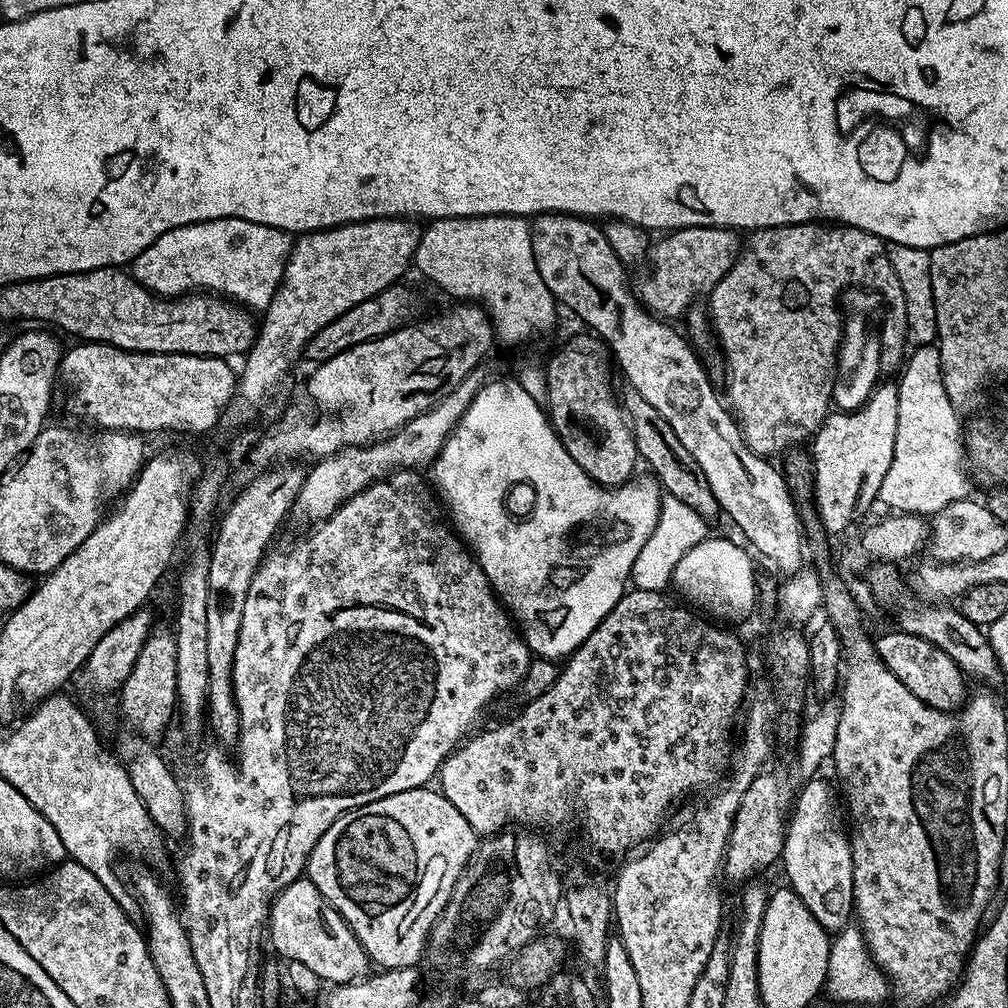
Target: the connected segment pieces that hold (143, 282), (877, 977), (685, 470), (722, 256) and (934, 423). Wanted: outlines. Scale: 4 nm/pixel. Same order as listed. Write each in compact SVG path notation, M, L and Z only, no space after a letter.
M223 216L221 220L203 220L201 224L187 224L162 234L136 256L130 265L130 274L143 288L149 288L157 296L175 298L189 294L215 294L249 310L265 310L283 280L293 243L293 237L280 228Z
M812 778L800 792L800 797L795 797L794 805L790 810L790 819L786 824L784 833L784 851L782 853L782 865L788 875L787 887L802 898L806 910L818 918L818 926L822 926L830 934L835 934L831 941L832 949L826 966L826 978L824 979L824 992L832 1000L840 1004L872 1004L880 1000L886 992L886 977L880 971L880 967L872 961L868 954L868 945L864 943L864 936L859 927L844 928L854 916L854 862L852 861L852 842L849 829L846 827L846 816L842 811L842 800L837 789L832 788L821 778Z
M647 406L641 409L641 412L630 416L630 427L634 442L637 444L639 459L652 467L654 472L652 474L667 495L678 498L678 502L686 502L686 506L690 506L703 520L715 521L715 516L720 516L722 511L717 498L714 498L714 493L710 490L706 475L694 460L694 455L682 446L682 442L678 440L674 431L654 409Z
M690 226L669 231L665 240L660 240L651 245L650 255L647 257L648 273L638 284L638 299L645 308L654 316L672 318L668 316L683 317L688 309L697 303L696 296L703 297L711 290L722 277L734 266L736 257L740 255L742 240L730 228L715 228L714 226Z
M934 344L919 346L912 353L907 357L901 371L902 378L897 383L898 434L895 435L894 458L882 480L878 498L882 504L884 502L890 507L888 509L900 514L933 516L951 502L967 499L971 495L966 474L966 436L958 418L958 410L950 402L945 384L941 382L939 347Z

